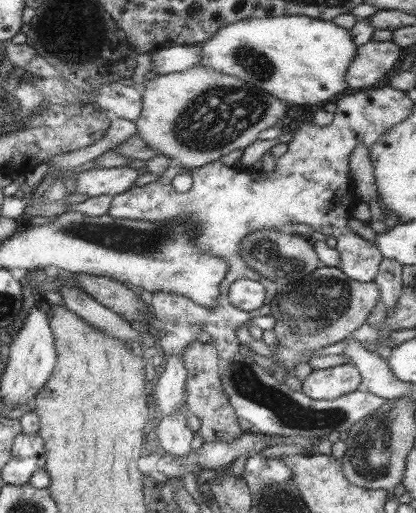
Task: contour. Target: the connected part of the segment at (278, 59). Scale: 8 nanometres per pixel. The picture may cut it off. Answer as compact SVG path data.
M270 16L262 18L248 18L236 23L224 25L212 37L202 41L200 45L200 59L197 66L210 68L215 72L234 76L237 80L244 80L246 84L254 84L272 96L278 96L290 105L315 105L316 102L334 102L334 96L346 90L345 70L349 68L356 55L348 30L337 26L332 21L312 19L307 16Z

